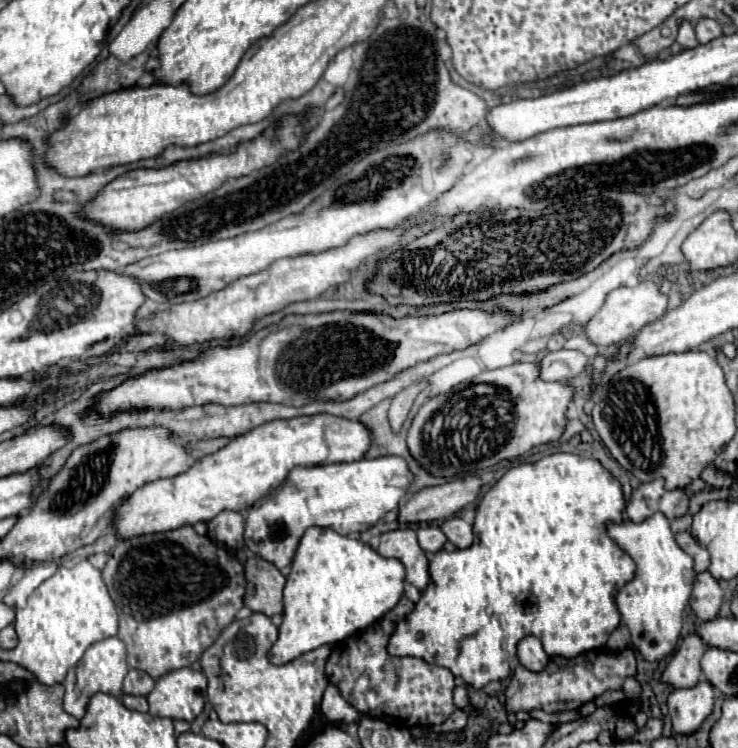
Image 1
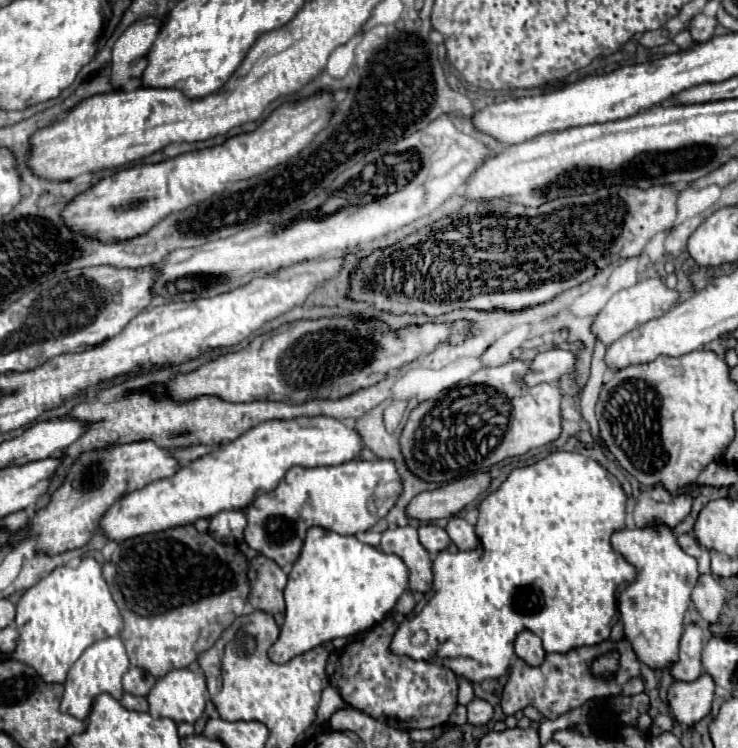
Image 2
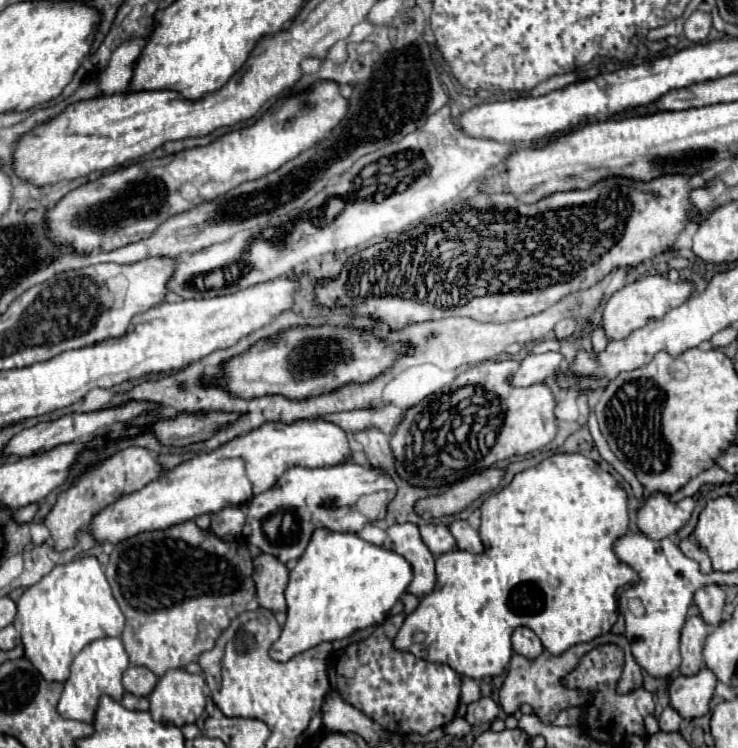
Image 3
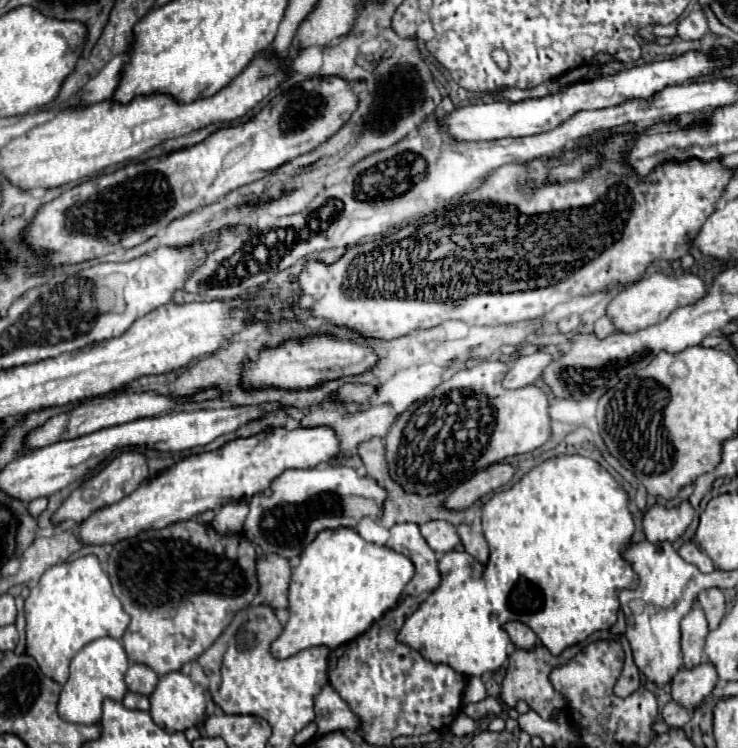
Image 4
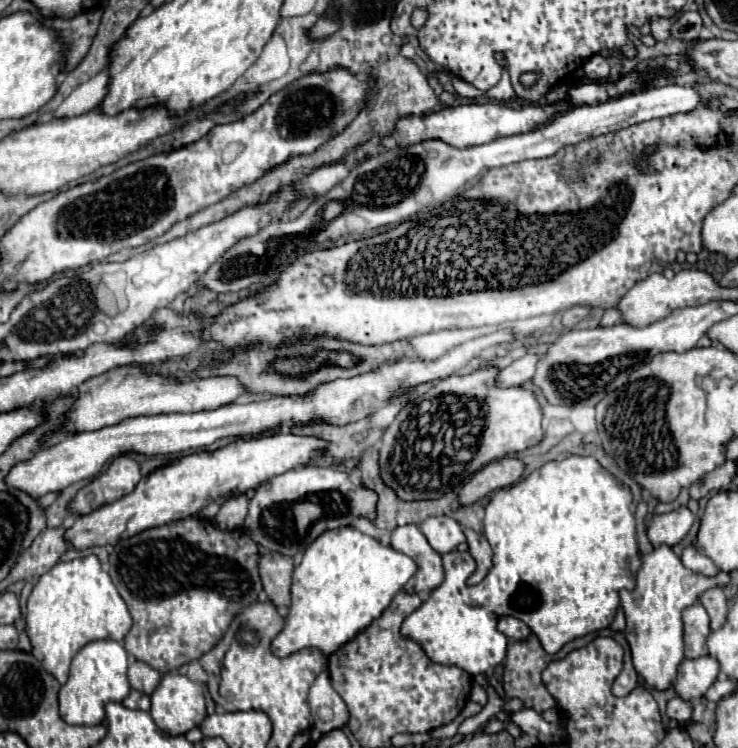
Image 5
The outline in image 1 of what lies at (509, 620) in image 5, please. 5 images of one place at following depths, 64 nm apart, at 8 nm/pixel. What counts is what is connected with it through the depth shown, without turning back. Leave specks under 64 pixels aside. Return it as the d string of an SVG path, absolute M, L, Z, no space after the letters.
M526 636L518 644L518 660L524 668L532 672L542 672L548 666L550 656L542 650L542 644L534 636Z

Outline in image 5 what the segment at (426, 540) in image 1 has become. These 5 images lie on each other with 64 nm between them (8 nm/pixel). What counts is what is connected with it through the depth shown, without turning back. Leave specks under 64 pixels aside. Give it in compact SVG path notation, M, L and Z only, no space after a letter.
M436 516L436 518L426 518L420 524L420 532L426 536L426 540L430 542L430 546L438 552L438 554L446 554L458 548L458 544L464 542L464 528L448 518L448 516Z

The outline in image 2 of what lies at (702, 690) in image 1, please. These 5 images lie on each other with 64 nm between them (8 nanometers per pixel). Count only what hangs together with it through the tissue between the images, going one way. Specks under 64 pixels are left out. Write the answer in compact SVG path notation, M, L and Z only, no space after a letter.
M708 674L694 682L674 682L668 690L668 706L674 720L682 726L694 726L712 708L714 682Z

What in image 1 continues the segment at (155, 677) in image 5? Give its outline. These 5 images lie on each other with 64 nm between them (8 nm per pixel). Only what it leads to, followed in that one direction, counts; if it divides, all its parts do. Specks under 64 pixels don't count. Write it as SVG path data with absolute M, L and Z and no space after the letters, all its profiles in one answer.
M128 670L126 678L124 678L124 694L134 694L134 696L146 696L150 690L154 688L154 680L140 670Z

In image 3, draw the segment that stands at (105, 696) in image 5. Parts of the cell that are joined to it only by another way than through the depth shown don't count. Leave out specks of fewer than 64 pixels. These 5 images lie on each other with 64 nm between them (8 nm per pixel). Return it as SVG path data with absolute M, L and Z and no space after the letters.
M100 638L88 644L72 662L70 678L64 684L64 692L58 702L58 712L64 718L80 720L80 722L92 722L98 698L102 694L108 694L114 700L122 700L124 688L122 688L122 674L128 668L128 654L124 650L124 644L120 638Z

